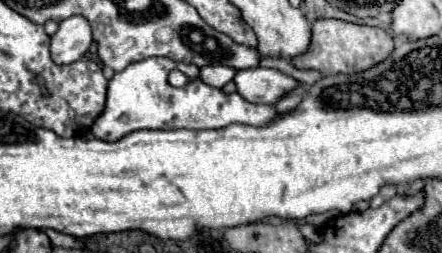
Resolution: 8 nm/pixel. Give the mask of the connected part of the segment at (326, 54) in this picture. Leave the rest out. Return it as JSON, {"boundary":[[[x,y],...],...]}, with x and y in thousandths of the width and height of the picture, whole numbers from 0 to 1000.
{"boundary":[[[719,75],[710,83],[701,194],[688,217],[665,225],[661,257],[670,273],[724,281],[738,304],[765,296],[765,289],[801,296],[864,249],[869,233],[887,217],[887,202],[891,202],[891,162],[860,107],[828,107],[828,99],[805,99],[805,91],[769,83],[769,75]]]}

